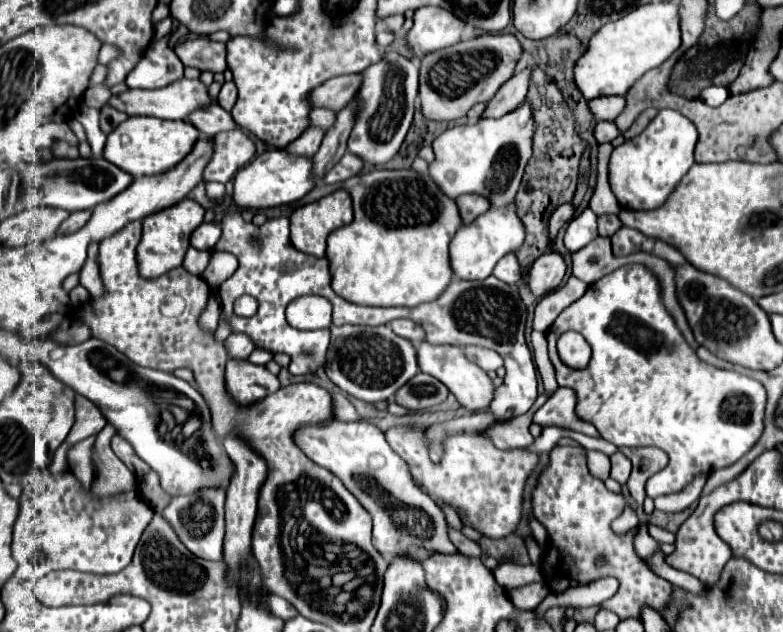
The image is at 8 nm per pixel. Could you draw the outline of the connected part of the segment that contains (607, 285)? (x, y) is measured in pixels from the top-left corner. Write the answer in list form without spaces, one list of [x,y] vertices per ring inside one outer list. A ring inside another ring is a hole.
[[[644,265],[620,267],[592,283],[580,301],[574,301],[564,313],[560,313],[556,323],[552,323],[552,329],[548,329],[546,339],[550,361],[556,369],[556,381],[560,387],[568,387],[576,393],[576,415],[580,419],[592,423],[598,433],[616,447],[652,445],[668,453],[670,463],[646,483],[646,495],[652,499],[680,491],[696,473],[710,473],[732,465],[764,431],[764,387],[750,377],[736,371],[716,369],[696,357],[694,349],[688,347],[674,319],[662,305],[658,279]],[[566,331],[578,331],[592,347],[592,357],[586,369],[572,369],[560,361],[556,341]]]

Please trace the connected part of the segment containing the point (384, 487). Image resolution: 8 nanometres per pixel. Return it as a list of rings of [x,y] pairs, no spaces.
[[[328,419],[320,425],[304,425],[296,431],[294,443],[316,465],[332,471],[348,491],[372,513],[372,545],[384,555],[410,553],[414,549],[432,549],[438,553],[458,553],[448,539],[448,525],[442,509],[414,483],[408,465],[398,457],[384,433],[366,421],[344,423]]]

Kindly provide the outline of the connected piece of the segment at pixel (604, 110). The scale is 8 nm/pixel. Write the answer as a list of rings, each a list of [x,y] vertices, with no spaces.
[[[598,97],[588,101],[588,109],[596,121],[614,121],[624,109],[624,97]]]

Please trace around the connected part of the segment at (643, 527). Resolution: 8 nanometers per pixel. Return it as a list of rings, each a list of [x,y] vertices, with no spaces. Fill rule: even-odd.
[[[641,524],[639,526],[638,533],[634,538],[634,549],[640,557],[647,559],[651,557],[657,548],[659,543],[655,541],[648,533],[647,524]]]

